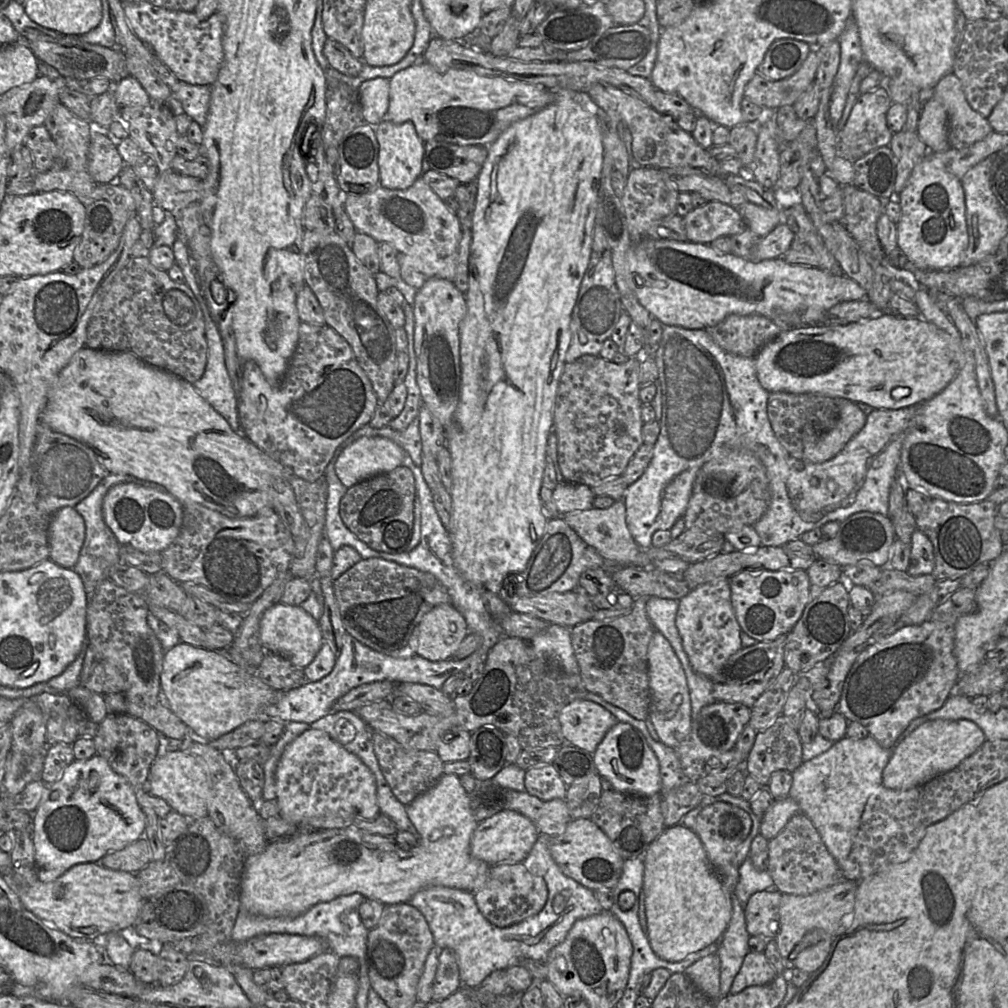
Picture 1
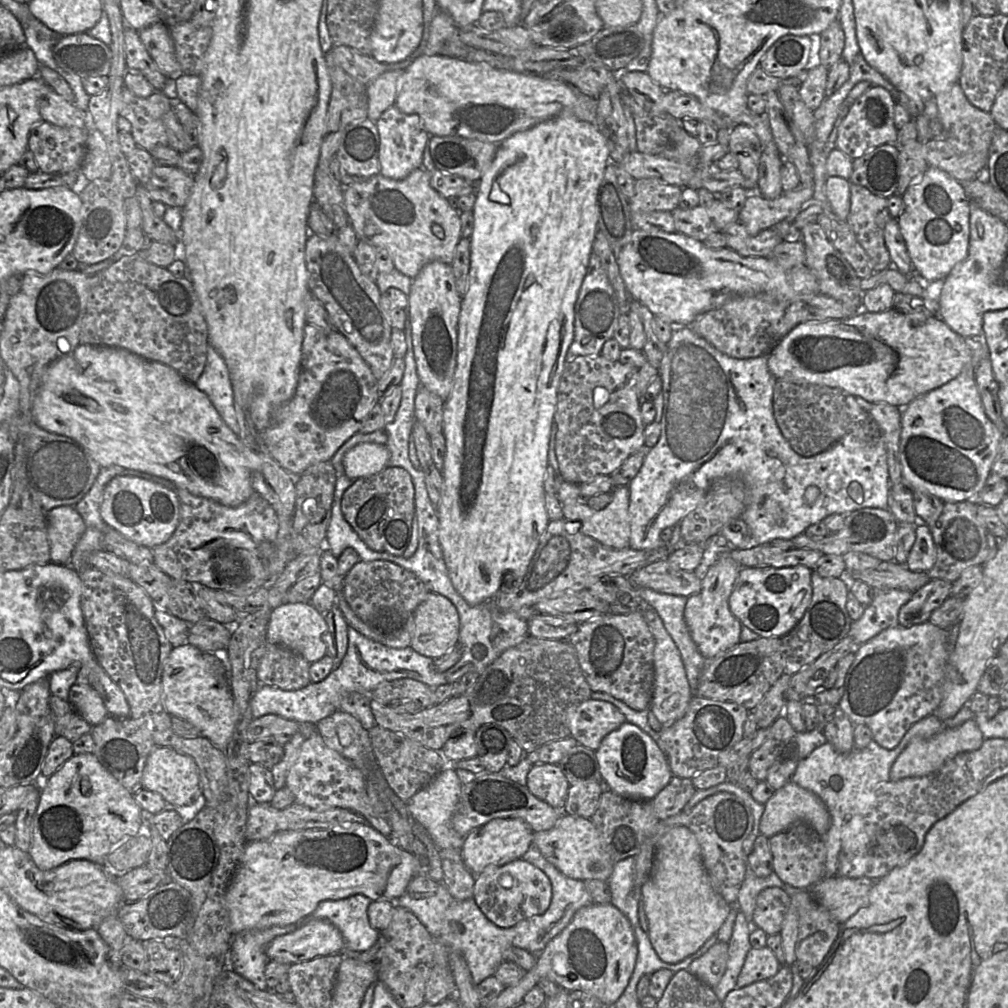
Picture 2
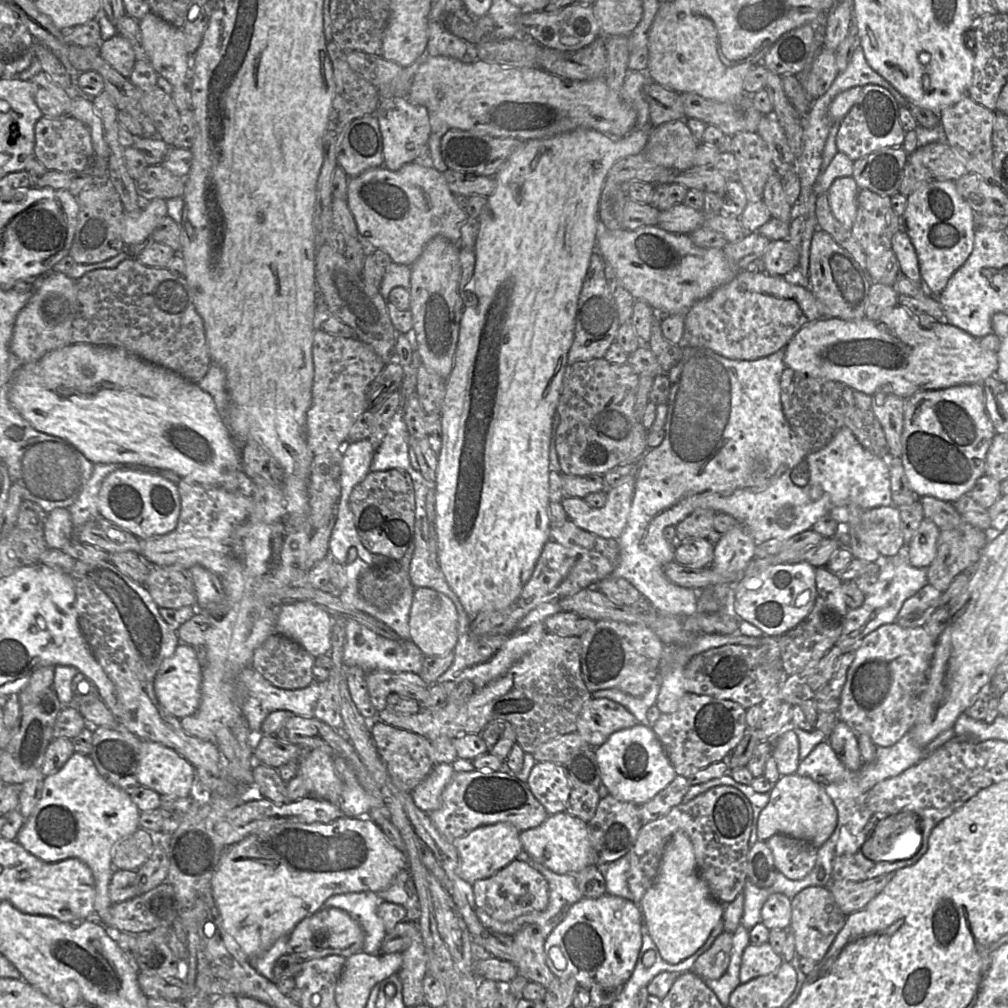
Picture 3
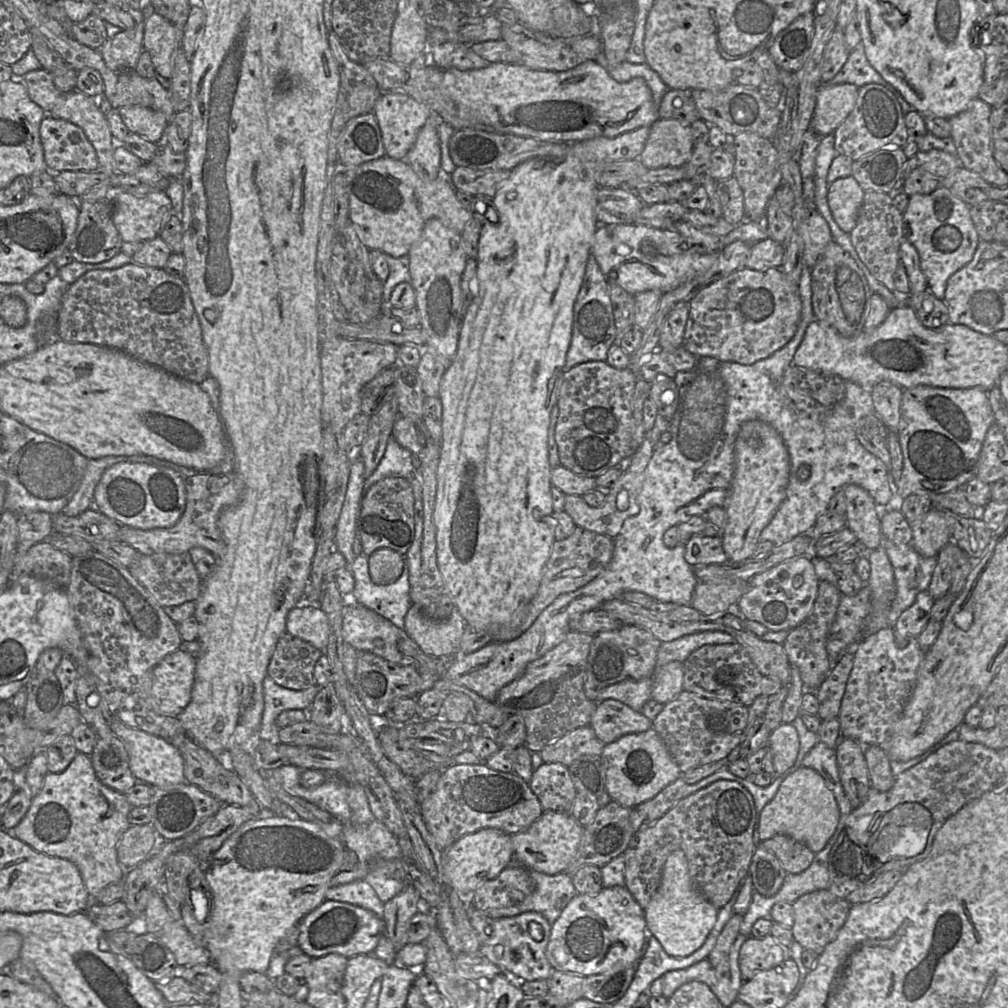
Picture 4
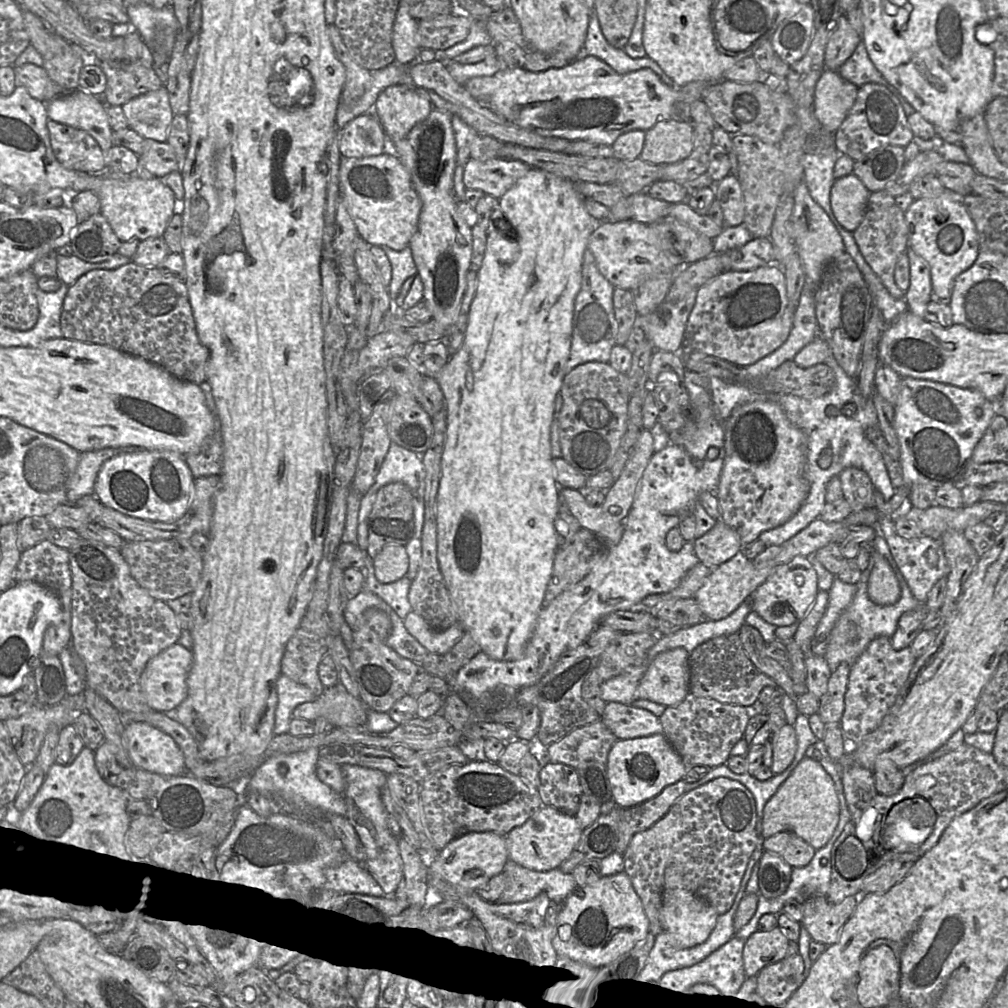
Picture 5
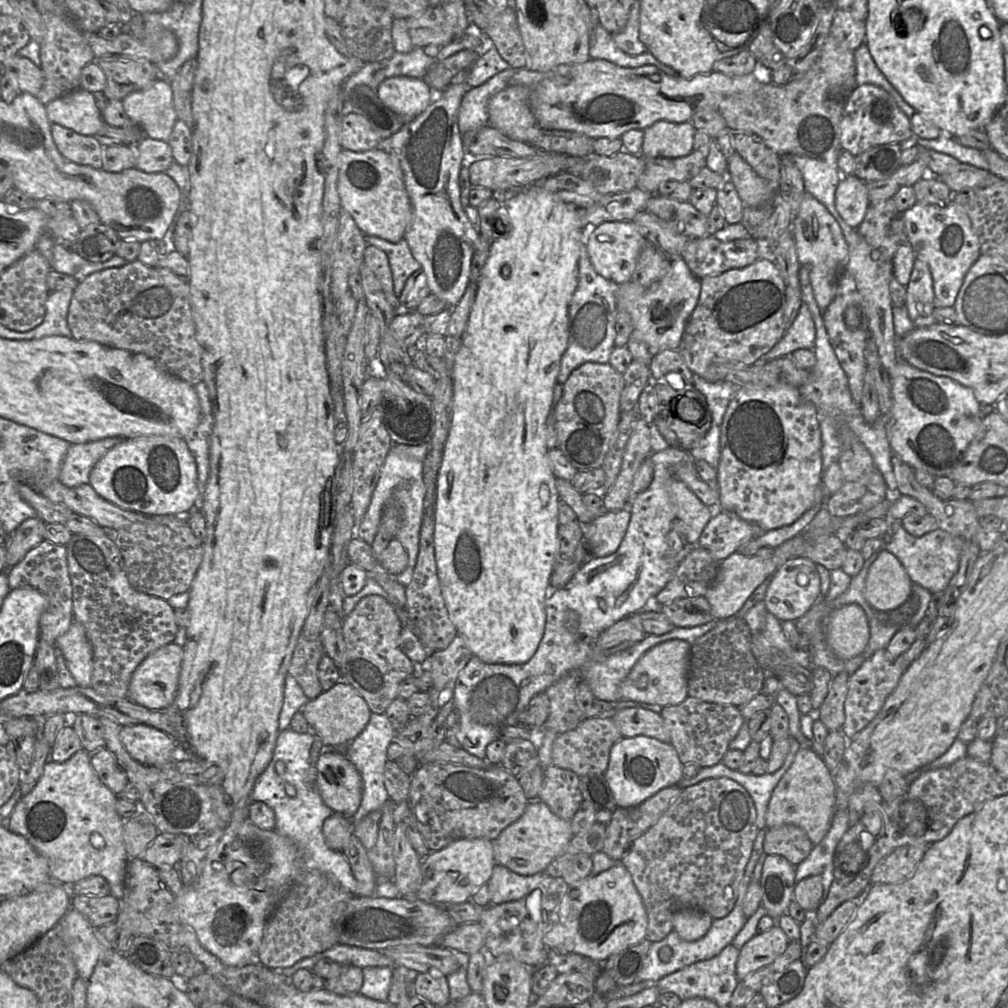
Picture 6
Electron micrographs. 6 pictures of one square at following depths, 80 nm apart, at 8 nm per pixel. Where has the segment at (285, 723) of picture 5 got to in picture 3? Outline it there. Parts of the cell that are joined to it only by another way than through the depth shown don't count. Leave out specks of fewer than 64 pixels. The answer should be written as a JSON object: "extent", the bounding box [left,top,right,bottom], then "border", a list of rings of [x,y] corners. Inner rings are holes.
{"extent":[241,667,327,732],"border":[[[248,667],[242,671],[241,681],[245,686],[242,714],[246,717],[250,729],[255,732],[260,732],[263,721],[274,711],[288,710],[294,716],[314,718],[316,704],[327,687],[326,680],[324,682],[313,682],[302,689],[288,690],[279,688],[266,680],[253,667]]]}

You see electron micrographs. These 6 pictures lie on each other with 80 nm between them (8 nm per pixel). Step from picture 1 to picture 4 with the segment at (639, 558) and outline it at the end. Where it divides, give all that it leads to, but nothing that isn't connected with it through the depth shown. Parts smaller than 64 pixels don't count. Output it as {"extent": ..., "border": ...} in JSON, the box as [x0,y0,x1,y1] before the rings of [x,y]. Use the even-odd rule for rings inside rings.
{"extent":[564,436,654,539],"border":[[[645,436],[633,456],[622,465],[623,472],[610,488],[603,506],[591,507],[584,500],[583,496],[566,494],[564,510],[571,516],[576,526],[614,539],[620,533],[625,520],[639,511],[637,496],[641,490],[645,470],[654,448],[652,441]]]}

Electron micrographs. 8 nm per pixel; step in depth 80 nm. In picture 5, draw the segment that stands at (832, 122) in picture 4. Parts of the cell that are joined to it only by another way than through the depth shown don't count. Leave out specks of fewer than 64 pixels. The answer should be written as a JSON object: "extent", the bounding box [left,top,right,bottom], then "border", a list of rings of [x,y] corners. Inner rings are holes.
{"extent":[814,70,859,133],"border":[[[824,70],[814,94],[814,116],[829,133],[835,133],[852,108],[859,87],[842,78],[838,71]]]}

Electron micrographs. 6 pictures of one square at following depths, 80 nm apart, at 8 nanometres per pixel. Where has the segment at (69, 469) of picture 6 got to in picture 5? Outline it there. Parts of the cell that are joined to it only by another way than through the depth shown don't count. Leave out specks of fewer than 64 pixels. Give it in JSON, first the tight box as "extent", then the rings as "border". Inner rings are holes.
{"extent":[67,447,137,504],"border":[[[137,447],[103,448],[80,454],[77,469],[67,491],[67,503],[75,504],[84,496],[94,495],[95,481],[102,465],[110,458]]]}

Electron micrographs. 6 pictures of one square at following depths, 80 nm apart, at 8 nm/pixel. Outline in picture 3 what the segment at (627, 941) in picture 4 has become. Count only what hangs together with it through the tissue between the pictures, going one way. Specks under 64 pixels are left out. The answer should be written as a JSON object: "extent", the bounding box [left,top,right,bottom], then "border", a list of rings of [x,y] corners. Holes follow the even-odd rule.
{"extent":[544,893,643,986],"border":[[[608,893],[574,903],[544,944],[545,962],[559,978],[595,981],[604,986],[624,985],[631,977],[642,946],[643,913],[632,900]]]}

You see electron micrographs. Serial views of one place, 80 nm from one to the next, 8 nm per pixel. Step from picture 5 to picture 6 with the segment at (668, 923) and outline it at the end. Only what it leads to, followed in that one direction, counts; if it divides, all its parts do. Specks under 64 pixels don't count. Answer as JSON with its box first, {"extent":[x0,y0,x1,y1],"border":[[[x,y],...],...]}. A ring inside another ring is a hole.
{"extent":[673,908,713,941],"border":[[[683,908],[674,914],[673,931],[685,941],[695,941],[708,932],[712,921],[713,917],[708,913],[693,908]]]}

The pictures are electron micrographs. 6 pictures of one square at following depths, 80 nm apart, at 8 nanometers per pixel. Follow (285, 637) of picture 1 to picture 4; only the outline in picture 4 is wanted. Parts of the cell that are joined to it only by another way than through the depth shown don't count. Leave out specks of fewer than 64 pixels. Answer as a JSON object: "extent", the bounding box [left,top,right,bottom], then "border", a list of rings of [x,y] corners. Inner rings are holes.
{"extent":[286,599,329,653],"border":[[[303,599],[290,610],[286,621],[286,631],[311,643],[327,653],[329,622],[319,604],[309,604]]]}

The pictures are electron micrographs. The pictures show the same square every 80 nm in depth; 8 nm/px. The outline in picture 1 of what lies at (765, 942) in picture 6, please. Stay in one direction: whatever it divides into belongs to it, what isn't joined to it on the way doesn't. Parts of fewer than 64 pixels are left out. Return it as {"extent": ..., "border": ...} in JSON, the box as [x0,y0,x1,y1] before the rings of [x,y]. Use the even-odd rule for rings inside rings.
{"extent":[730,952,777,994],"border":[[[748,952],[735,976],[730,994],[737,994],[750,986],[765,985],[777,975],[764,952]]]}

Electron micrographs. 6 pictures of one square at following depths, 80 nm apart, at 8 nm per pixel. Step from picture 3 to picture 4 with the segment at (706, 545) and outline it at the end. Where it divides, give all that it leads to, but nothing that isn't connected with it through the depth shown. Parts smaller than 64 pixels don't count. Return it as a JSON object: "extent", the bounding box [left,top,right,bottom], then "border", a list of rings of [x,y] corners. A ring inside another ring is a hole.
{"extent":[684,536,727,566],"border":[[[722,536],[691,538],[685,544],[684,558],[692,566],[727,563],[727,556],[722,546]]]}

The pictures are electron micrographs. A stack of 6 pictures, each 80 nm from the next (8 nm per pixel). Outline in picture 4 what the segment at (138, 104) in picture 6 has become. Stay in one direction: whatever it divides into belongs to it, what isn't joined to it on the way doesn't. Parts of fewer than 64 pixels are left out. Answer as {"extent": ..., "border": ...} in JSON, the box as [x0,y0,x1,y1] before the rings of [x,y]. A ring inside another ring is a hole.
{"extent":[117,106,170,143],"border":[[[123,106],[117,109],[128,130],[153,143],[165,140],[170,120],[160,111],[142,106]]]}

